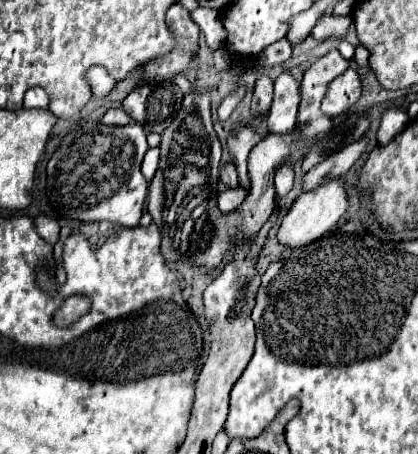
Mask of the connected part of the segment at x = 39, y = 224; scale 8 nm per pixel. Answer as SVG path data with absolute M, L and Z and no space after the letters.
M39 214L39 216L33 220L33 224L35 224L37 232L41 234L41 238L43 238L45 242L49 242L49 244L55 244L55 242L57 242L57 238L59 238L59 224L57 224L53 218Z

